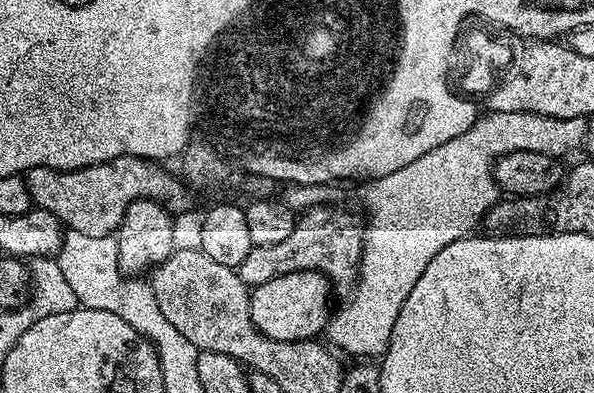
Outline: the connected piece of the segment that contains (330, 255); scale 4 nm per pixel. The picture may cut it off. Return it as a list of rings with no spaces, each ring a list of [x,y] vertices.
[[[312,206],[297,215],[292,233],[280,240],[280,244],[253,246],[248,256],[244,256],[236,269],[238,279],[245,286],[268,284],[268,280],[288,276],[288,272],[315,270],[329,280],[335,295],[346,296],[353,291],[358,280],[358,266],[362,263],[363,223],[338,206]]]

